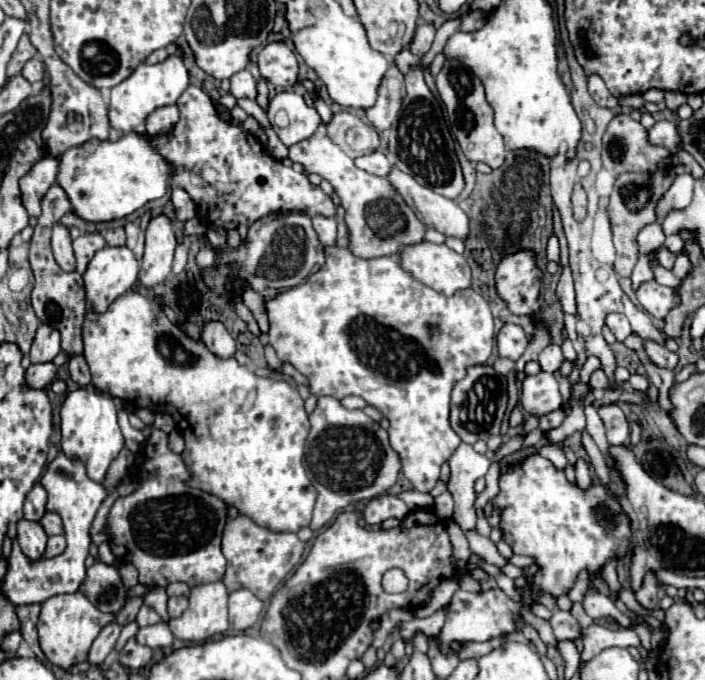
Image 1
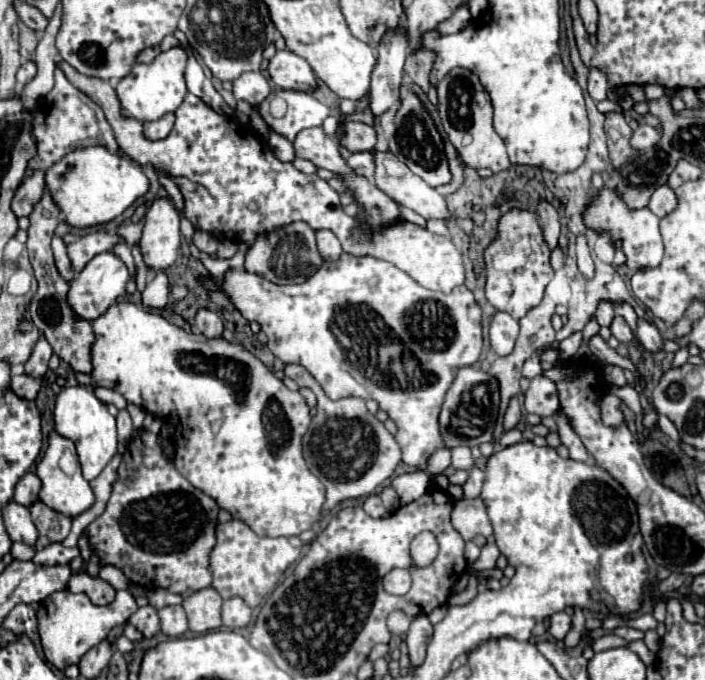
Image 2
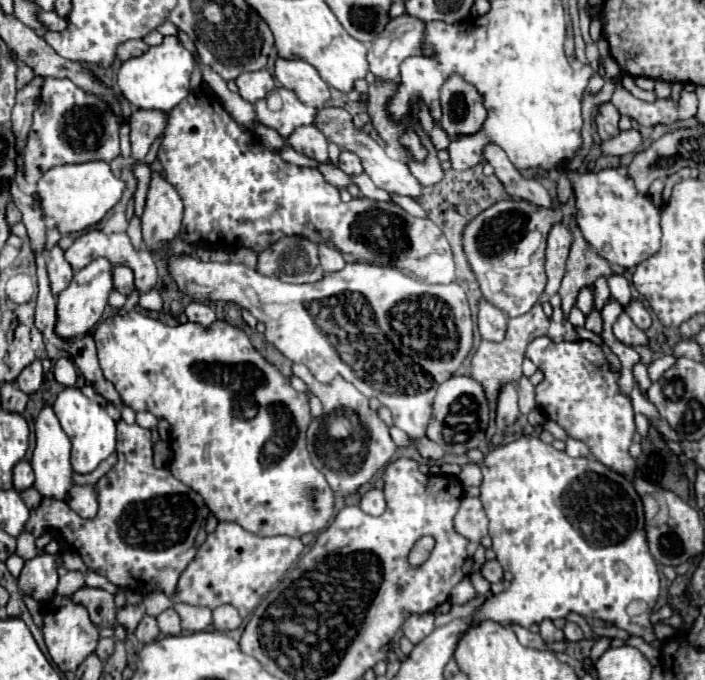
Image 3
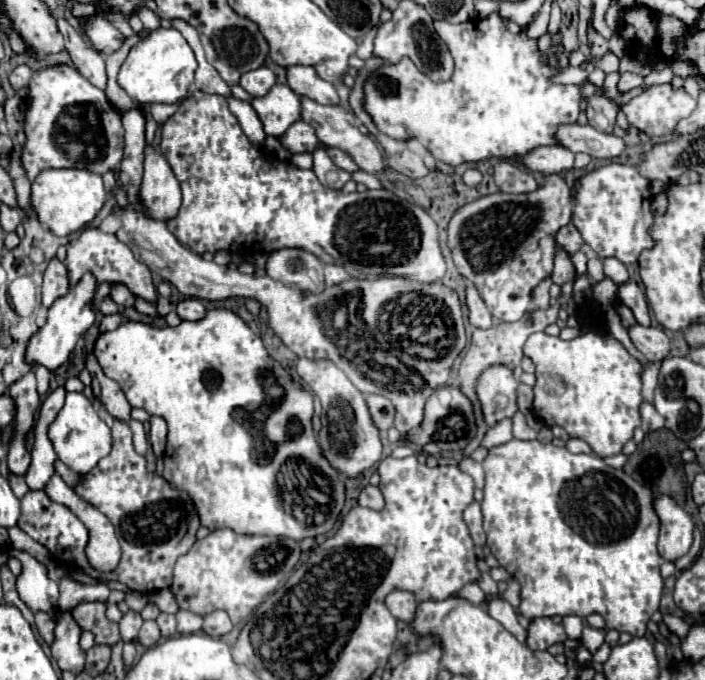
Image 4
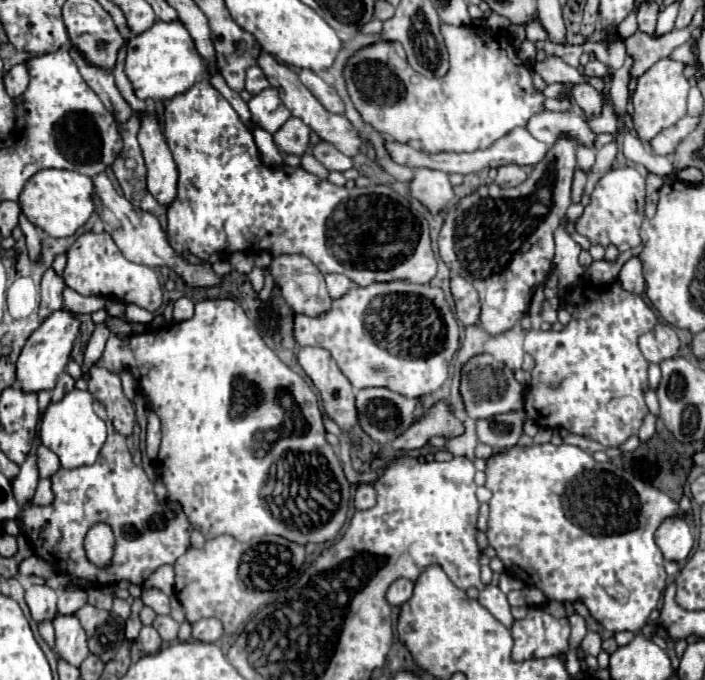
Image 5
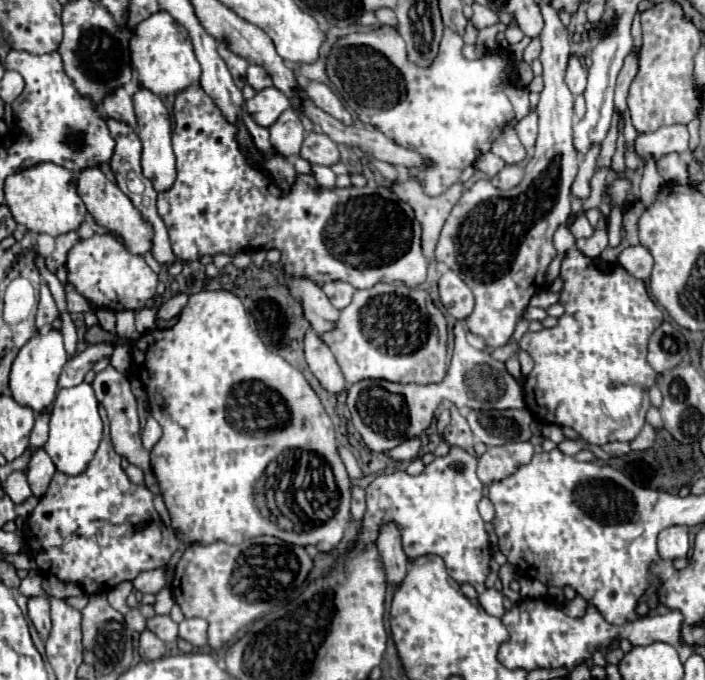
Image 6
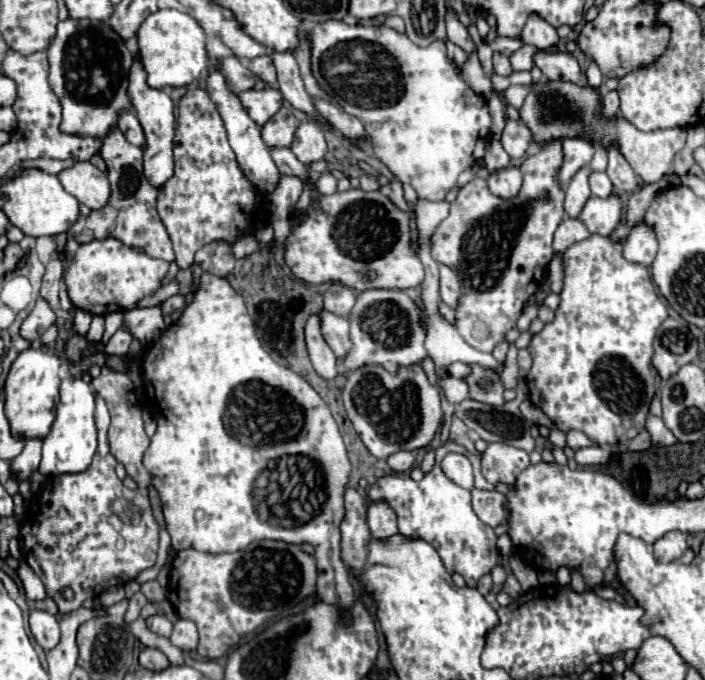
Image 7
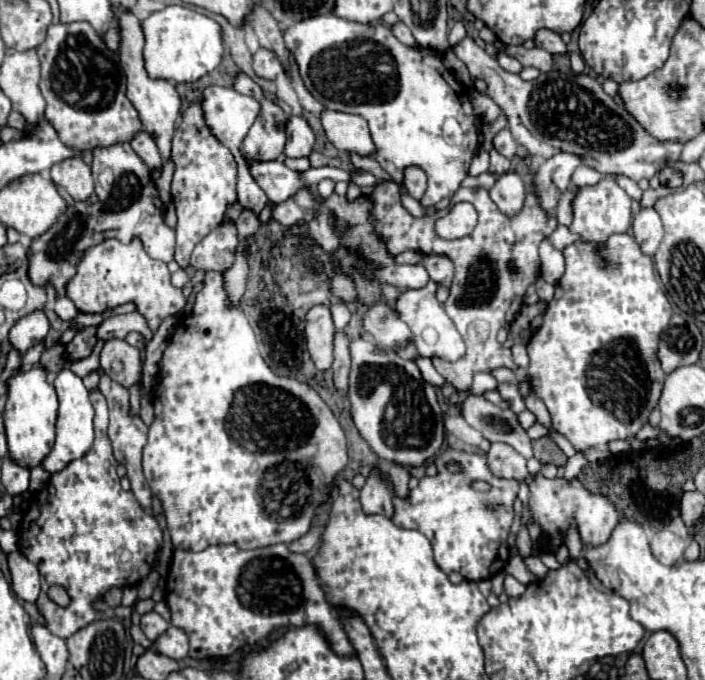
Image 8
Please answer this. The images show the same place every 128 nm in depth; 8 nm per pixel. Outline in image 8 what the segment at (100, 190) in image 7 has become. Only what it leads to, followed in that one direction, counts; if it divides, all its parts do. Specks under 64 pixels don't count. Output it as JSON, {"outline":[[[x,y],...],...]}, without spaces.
{"outline":[[[68,158],[50,168],[50,176],[54,184],[62,186],[74,200],[88,200],[94,192],[94,180],[90,166],[82,162],[82,158]]]}

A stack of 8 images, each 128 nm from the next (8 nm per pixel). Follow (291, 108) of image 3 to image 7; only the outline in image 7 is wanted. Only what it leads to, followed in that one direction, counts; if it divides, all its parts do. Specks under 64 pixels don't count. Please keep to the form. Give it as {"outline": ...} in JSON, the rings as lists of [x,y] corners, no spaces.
{"outline":[[[276,88],[246,90],[240,92],[238,98],[242,102],[242,108],[248,112],[248,116],[254,120],[256,126],[262,126],[266,120],[270,120],[282,106],[282,96]]]}

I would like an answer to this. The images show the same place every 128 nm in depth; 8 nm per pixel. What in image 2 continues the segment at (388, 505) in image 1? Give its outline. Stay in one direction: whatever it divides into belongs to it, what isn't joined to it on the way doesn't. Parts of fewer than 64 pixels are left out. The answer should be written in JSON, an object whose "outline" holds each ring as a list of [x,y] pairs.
{"outline":[[[372,494],[372,496],[366,498],[366,502],[364,502],[364,512],[366,512],[368,516],[372,516],[372,518],[382,518],[382,516],[388,514],[386,508],[384,508],[384,504],[382,504],[382,500],[380,500],[380,496],[376,496],[376,494]]]}

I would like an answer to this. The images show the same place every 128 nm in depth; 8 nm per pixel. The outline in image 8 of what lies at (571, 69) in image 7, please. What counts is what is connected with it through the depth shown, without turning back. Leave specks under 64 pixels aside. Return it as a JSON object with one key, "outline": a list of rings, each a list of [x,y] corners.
{"outline":[[[496,40],[494,46],[496,46],[498,50],[504,48],[504,52],[506,52],[508,56],[514,56],[514,58],[516,58],[518,62],[522,62],[524,66],[534,66],[534,68],[538,68],[538,70],[542,70],[542,72],[550,72],[550,70],[552,70],[552,56],[550,56],[548,52],[544,52],[542,48],[532,48],[532,50],[528,50],[528,48],[524,48],[524,46],[508,46],[508,44],[500,42],[500,40]]]}

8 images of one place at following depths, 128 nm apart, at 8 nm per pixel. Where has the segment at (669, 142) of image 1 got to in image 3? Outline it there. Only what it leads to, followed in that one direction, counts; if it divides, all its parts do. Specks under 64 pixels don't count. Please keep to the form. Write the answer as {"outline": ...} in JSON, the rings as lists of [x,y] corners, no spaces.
{"outline":[[[628,130],[628,132],[620,132],[618,136],[610,138],[610,140],[602,140],[600,142],[600,150],[604,156],[624,156],[634,152],[640,146],[642,138],[636,130]]]}

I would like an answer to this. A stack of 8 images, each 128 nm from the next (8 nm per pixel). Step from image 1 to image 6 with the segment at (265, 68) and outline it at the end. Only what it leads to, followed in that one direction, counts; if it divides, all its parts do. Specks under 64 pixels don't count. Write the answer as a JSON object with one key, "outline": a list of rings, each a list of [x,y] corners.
{"outline":[[[310,82],[310,84],[306,86],[306,92],[308,92],[308,98],[310,98],[318,108],[322,108],[324,112],[328,112],[330,116],[334,116],[336,120],[340,120],[340,122],[346,124],[346,126],[354,124],[350,112],[348,112],[348,110],[344,108],[344,104],[342,104],[342,100],[340,100],[326,84]]]}

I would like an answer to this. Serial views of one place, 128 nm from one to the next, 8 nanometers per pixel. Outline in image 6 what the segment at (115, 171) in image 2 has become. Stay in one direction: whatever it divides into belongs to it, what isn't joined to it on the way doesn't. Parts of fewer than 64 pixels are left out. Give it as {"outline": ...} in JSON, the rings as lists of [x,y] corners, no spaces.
{"outline":[[[42,162],[32,168],[24,168],[6,178],[6,184],[4,184],[6,206],[10,208],[14,220],[26,226],[30,232],[36,232],[36,234],[46,232],[50,236],[72,232],[82,224],[86,216],[86,206],[76,194],[74,186],[70,184],[72,178],[74,178],[74,172],[52,162]]]}

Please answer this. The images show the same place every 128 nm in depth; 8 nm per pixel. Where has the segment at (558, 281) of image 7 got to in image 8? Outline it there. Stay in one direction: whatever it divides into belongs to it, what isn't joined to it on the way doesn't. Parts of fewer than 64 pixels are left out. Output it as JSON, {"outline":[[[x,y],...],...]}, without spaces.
{"outline":[[[548,238],[540,242],[540,260],[542,260],[542,278],[550,284],[558,284],[564,274],[564,256],[560,250],[552,248]]]}

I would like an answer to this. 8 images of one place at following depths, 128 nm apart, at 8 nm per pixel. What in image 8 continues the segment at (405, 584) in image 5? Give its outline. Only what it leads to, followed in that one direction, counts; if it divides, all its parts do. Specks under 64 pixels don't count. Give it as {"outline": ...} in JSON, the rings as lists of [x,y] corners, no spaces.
{"outline":[[[378,466],[372,468],[370,476],[366,478],[366,484],[360,490],[360,504],[366,514],[382,514],[382,516],[394,514],[392,492],[388,490],[388,484],[382,478],[382,472],[378,470]]]}

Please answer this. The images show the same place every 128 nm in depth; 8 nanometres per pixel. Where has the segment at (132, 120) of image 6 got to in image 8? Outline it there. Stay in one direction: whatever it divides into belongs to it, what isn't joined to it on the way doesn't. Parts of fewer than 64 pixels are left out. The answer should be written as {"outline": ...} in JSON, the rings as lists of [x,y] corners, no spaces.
{"outline":[[[140,132],[130,144],[132,144],[134,152],[142,158],[142,162],[144,162],[152,172],[162,168],[162,158],[160,158],[160,154],[158,154],[158,148],[156,148],[156,142],[152,140],[152,136],[148,136],[146,132]]]}

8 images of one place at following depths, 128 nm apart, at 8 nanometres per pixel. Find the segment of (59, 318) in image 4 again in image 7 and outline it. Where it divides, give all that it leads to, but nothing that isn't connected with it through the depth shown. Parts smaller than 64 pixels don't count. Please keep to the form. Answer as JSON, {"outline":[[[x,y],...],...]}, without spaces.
{"outline":[[[46,346],[40,348],[28,348],[24,350],[12,364],[10,374],[4,384],[4,412],[10,422],[10,430],[14,438],[22,440],[44,440],[52,428],[56,404],[58,404],[58,386],[60,386],[60,356],[52,354]]]}

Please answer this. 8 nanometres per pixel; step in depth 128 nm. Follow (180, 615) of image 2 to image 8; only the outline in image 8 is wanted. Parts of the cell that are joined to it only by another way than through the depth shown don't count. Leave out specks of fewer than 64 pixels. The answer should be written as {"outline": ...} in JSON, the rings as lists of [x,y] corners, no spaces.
{"outline":[[[148,612],[140,620],[140,628],[142,628],[142,632],[146,634],[148,640],[156,640],[160,634],[164,634],[168,630],[168,626],[170,624],[156,612]]]}

